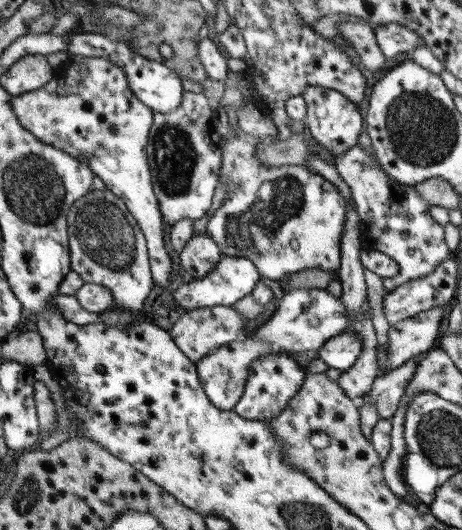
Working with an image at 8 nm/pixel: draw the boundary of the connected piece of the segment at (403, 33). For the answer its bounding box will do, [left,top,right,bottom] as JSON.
[373,22,424,62]

